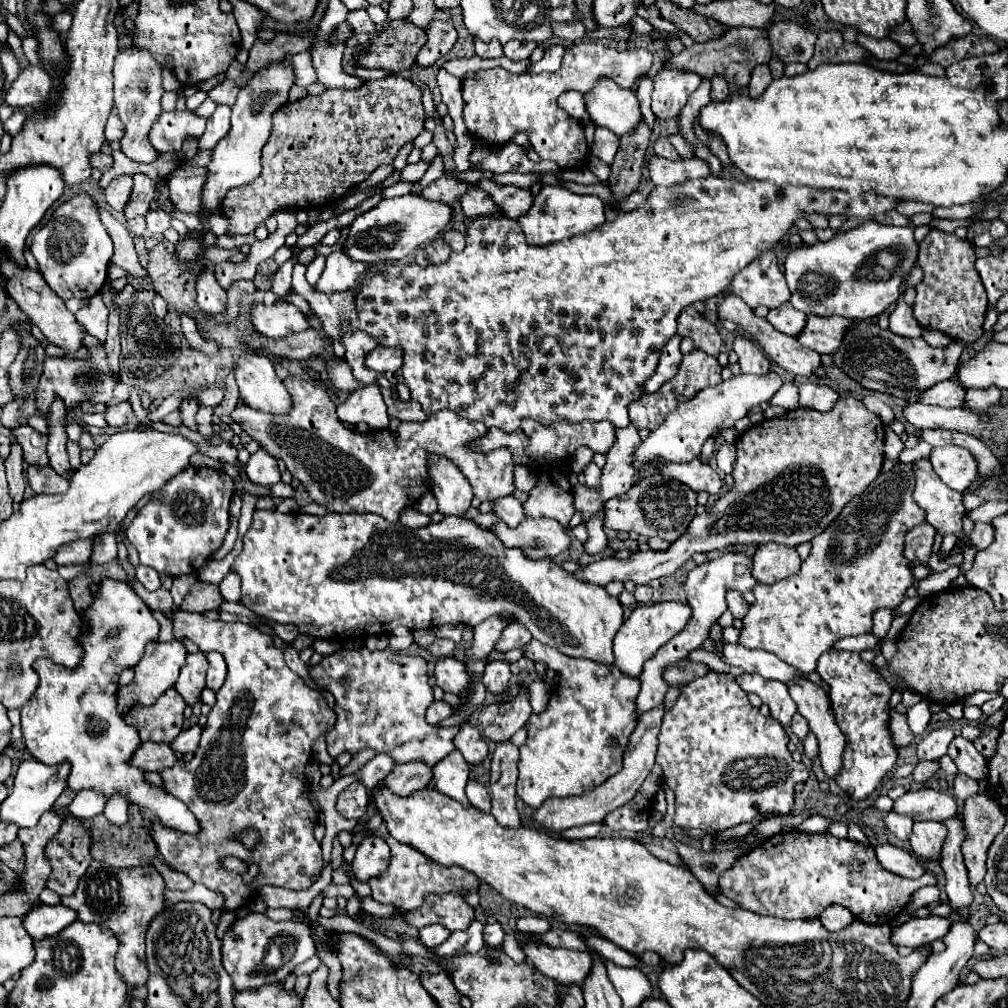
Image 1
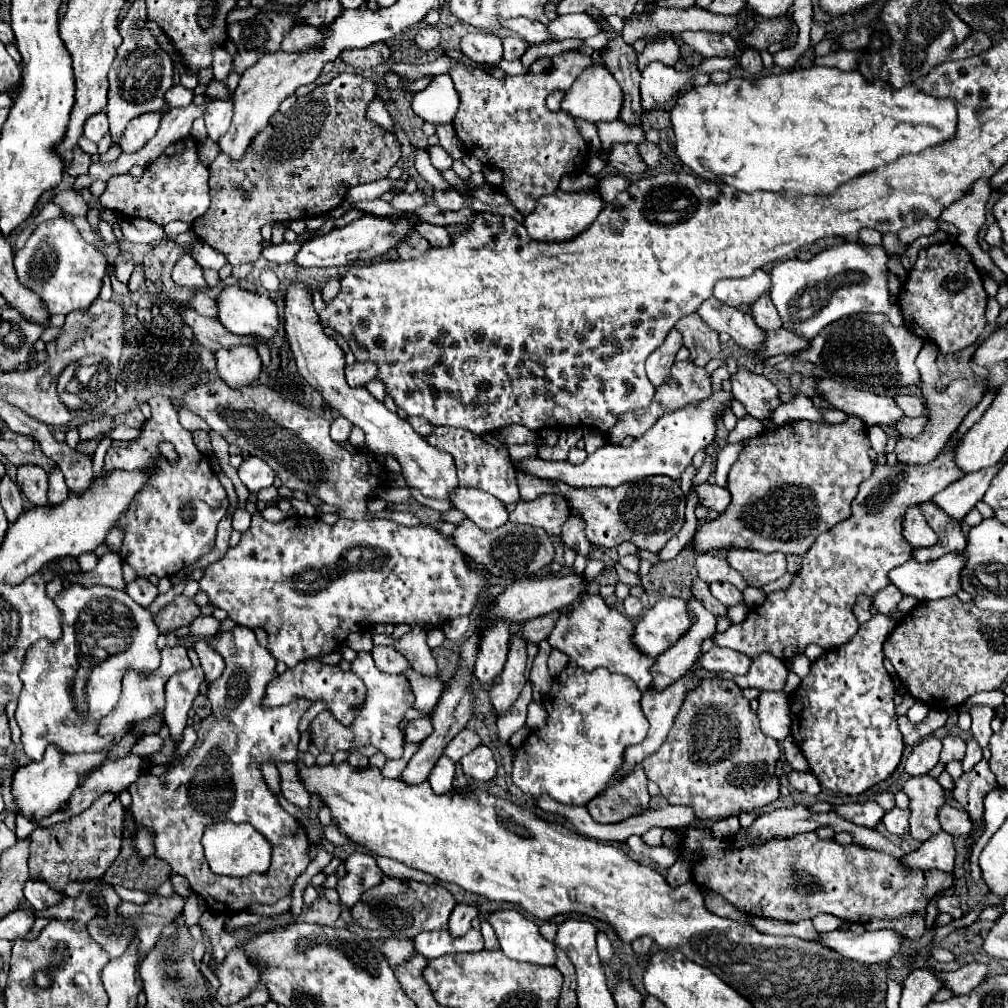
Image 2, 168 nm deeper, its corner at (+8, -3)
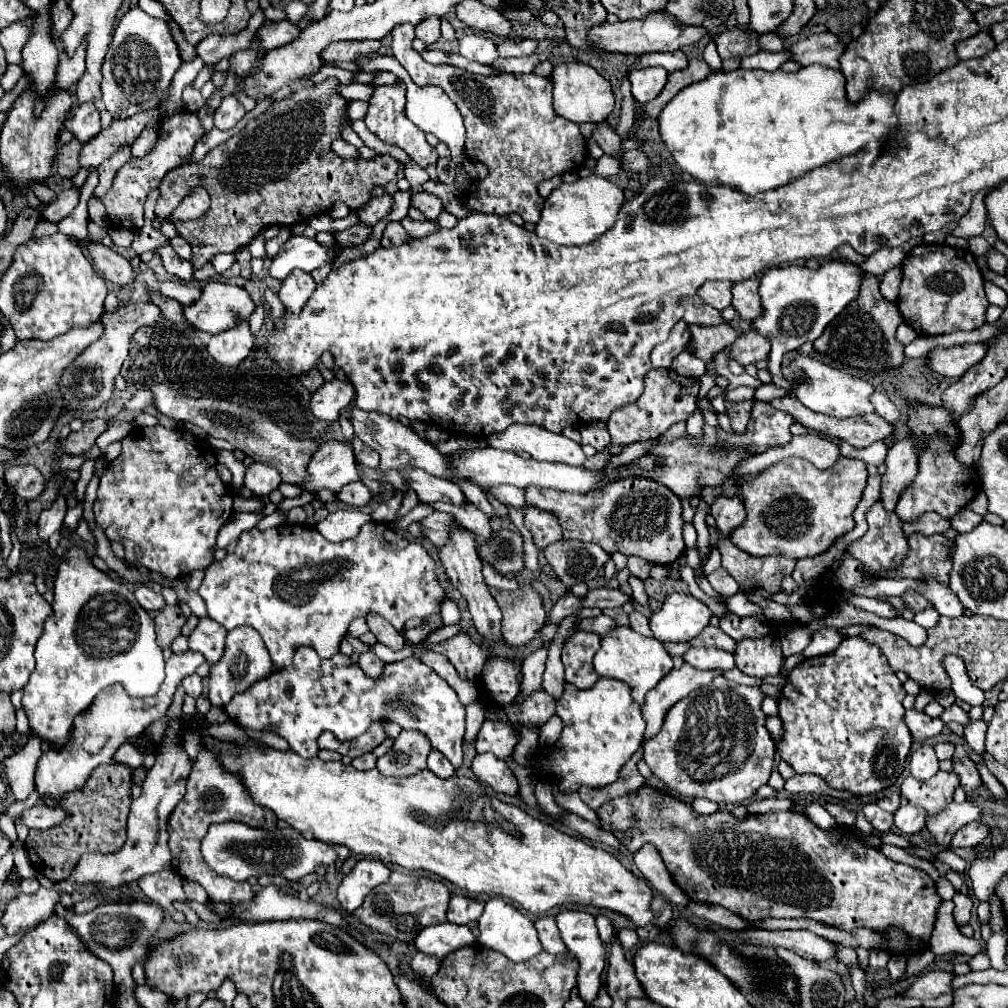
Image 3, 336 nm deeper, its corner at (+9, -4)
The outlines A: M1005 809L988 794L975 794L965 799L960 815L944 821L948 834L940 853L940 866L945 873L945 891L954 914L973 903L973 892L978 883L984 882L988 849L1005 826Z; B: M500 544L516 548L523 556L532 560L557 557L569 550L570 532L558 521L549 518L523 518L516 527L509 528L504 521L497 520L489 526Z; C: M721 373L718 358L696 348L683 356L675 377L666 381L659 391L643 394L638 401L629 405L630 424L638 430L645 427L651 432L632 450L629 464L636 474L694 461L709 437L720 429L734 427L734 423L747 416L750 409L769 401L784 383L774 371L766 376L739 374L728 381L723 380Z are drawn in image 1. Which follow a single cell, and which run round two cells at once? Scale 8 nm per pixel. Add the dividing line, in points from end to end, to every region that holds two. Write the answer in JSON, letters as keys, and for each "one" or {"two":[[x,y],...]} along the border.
{"A":{"two":[[960,814],[963,825],[963,840],[959,847],[972,889]]},"B":"one","C":{"two":[[723,381],[706,386],[690,399],[679,403],[650,431]]}}

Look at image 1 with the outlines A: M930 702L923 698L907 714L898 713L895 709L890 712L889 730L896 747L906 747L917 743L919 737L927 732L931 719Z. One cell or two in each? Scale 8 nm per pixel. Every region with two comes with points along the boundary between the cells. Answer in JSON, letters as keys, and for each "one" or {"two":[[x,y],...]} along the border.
{"A":{"two":[[907,714],[908,726],[918,737]]}}

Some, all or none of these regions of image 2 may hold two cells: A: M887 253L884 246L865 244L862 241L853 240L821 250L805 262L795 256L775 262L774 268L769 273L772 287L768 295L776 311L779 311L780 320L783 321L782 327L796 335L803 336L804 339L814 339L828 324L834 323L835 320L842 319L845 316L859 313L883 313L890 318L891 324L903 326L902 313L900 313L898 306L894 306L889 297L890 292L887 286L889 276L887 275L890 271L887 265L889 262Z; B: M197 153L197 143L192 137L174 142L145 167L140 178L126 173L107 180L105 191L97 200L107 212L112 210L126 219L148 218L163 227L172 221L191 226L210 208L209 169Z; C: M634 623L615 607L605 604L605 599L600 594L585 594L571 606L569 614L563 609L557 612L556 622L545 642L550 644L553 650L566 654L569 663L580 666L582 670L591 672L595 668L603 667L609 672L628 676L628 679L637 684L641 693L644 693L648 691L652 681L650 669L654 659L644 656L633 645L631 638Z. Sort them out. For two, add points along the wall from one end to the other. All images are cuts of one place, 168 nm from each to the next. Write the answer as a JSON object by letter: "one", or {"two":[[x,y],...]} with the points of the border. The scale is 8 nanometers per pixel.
{"A":"one","B":"one","C":"one"}

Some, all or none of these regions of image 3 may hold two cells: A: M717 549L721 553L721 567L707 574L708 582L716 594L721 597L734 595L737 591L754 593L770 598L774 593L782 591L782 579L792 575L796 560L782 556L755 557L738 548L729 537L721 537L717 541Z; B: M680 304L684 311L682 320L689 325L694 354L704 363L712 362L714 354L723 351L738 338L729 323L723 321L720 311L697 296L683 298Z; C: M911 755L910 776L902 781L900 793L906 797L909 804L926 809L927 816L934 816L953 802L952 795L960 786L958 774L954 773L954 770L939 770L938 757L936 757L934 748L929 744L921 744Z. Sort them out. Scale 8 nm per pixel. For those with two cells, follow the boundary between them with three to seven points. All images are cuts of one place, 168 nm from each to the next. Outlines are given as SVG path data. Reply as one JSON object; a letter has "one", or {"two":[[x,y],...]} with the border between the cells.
{"A":{"two":[[721,567],[735,581],[739,589]]},"B":{"two":[[723,321],[720,324],[704,325],[694,323],[689,325]]},"C":{"two":[[938,769],[932,776],[926,779],[910,776]]}}

